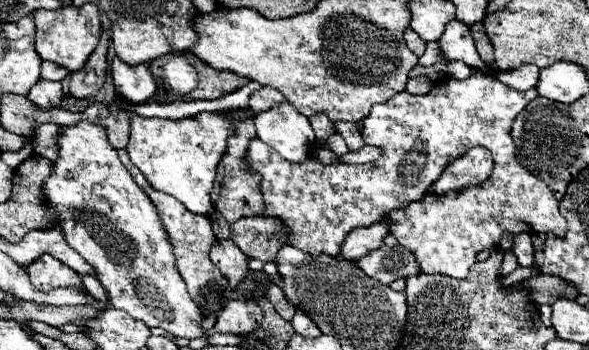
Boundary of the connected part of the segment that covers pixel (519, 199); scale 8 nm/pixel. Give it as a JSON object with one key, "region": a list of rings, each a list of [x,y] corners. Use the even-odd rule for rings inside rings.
{"region":[[[473,70],[473,74],[467,80],[443,78],[439,80],[439,84],[441,84],[439,88],[433,88],[425,96],[411,96],[407,92],[399,92],[385,104],[375,104],[371,108],[369,116],[365,118],[365,126],[361,134],[365,142],[377,144],[377,148],[383,150],[383,156],[369,164],[323,166],[315,162],[313,156],[307,162],[303,162],[303,166],[291,166],[291,162],[283,160],[275,150],[259,142],[259,138],[251,140],[247,162],[253,164],[255,172],[263,176],[261,182],[261,190],[265,198],[263,216],[279,218],[287,226],[289,246],[295,246],[311,256],[329,254],[337,258],[341,252],[341,244],[345,242],[345,236],[351,230],[367,224],[375,224],[383,220],[391,210],[395,210],[387,216],[387,220],[391,222],[391,234],[399,240],[403,248],[407,248],[415,256],[421,272],[445,274],[451,278],[467,278],[467,272],[473,266],[477,252],[499,248],[499,240],[503,234],[515,236],[521,232],[527,234],[545,232],[545,234],[555,234],[557,238],[565,236],[567,222],[559,214],[557,200],[551,188],[541,178],[531,174],[525,166],[521,166],[517,160],[515,144],[511,140],[511,126],[517,116],[517,90],[507,88],[505,84],[487,76],[481,70]],[[473,146],[485,146],[491,152],[495,164],[491,176],[483,186],[483,192],[479,192],[481,186],[477,186],[477,188],[461,190],[459,194],[425,196],[425,192],[441,176],[445,166]]]}

